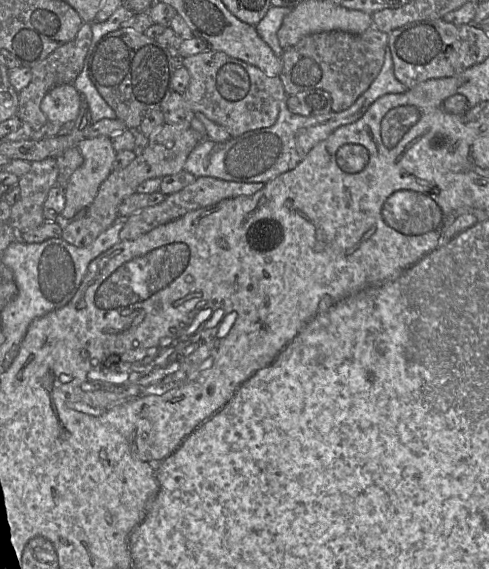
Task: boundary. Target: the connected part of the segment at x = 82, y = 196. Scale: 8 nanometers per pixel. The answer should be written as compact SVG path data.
M107 136L85 138L78 143L77 148L83 157L83 163L68 180L62 221L71 221L79 211L88 209L100 185L112 172L117 153Z

